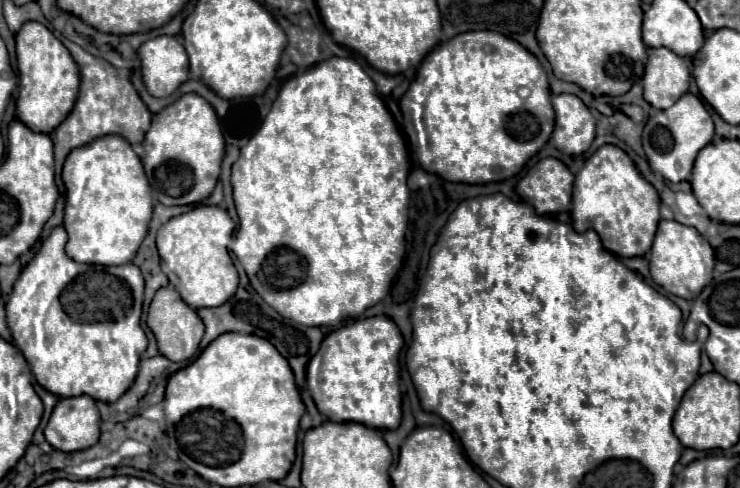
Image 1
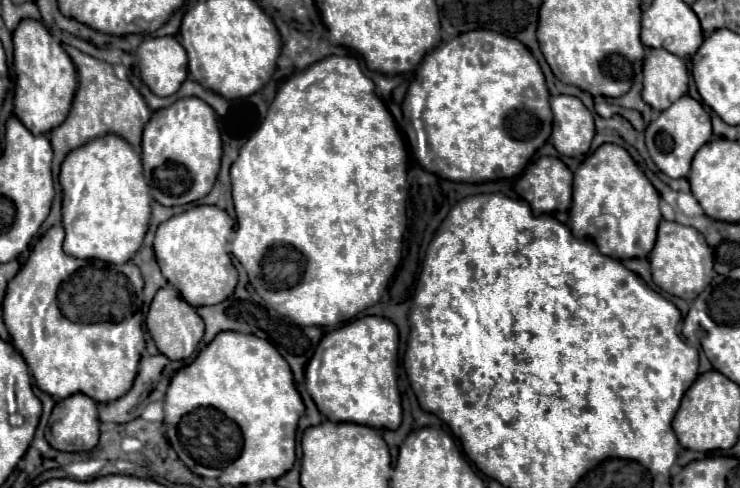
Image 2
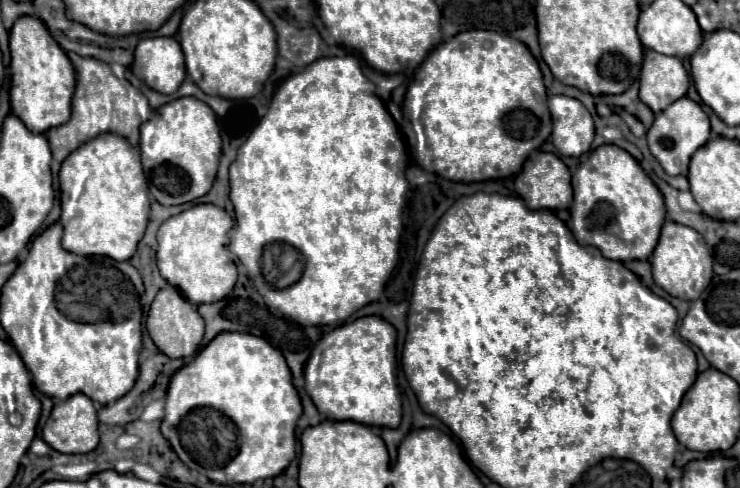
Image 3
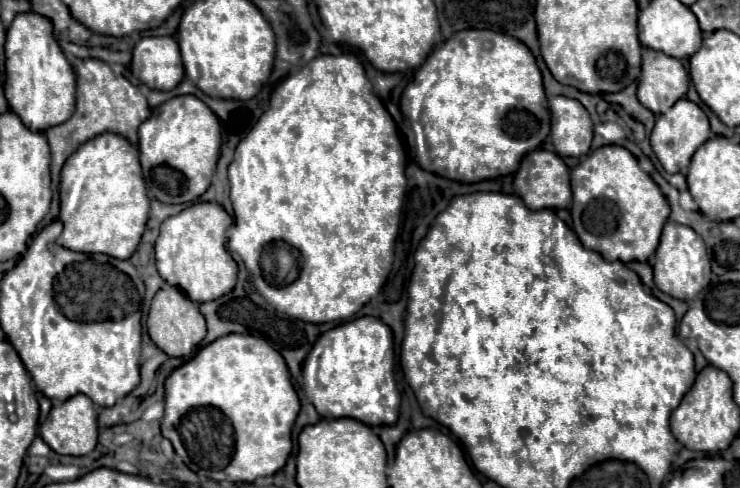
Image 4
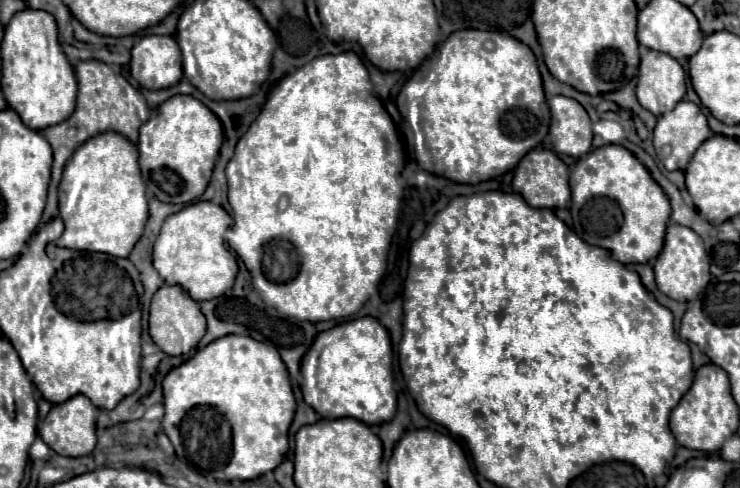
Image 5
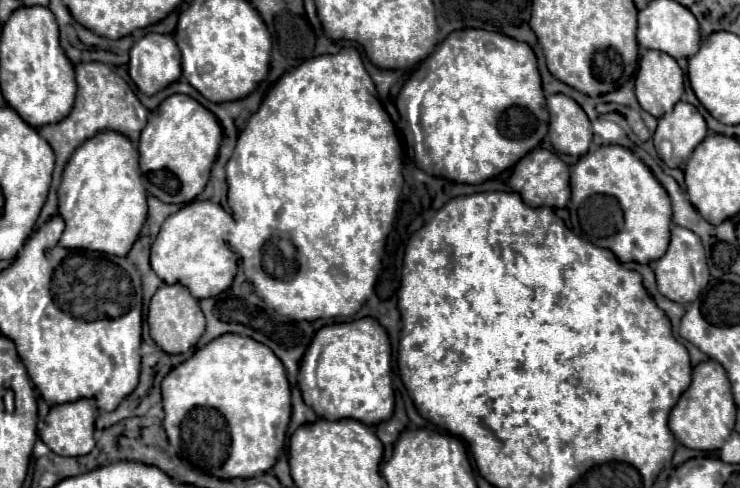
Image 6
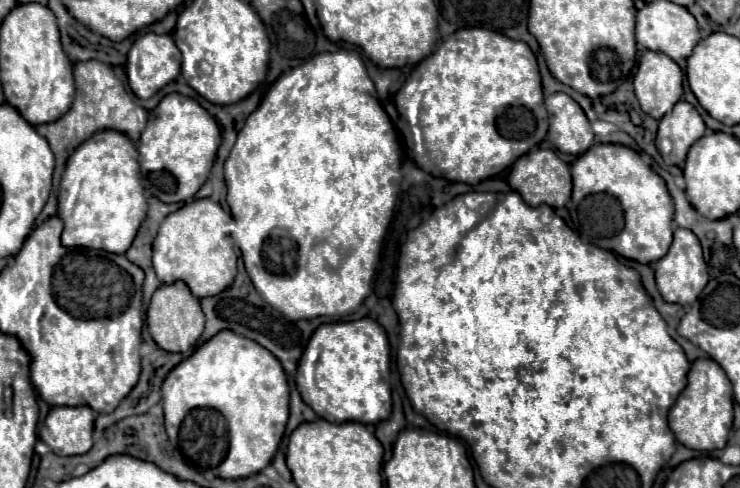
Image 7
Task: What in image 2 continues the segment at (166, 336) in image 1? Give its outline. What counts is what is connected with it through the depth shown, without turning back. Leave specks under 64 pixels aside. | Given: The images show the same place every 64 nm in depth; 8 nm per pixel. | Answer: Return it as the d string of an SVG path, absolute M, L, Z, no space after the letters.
M160 288L156 292L156 296L150 304L150 312L146 316L146 328L150 330L158 350L170 360L190 358L196 352L196 348L204 336L204 322L196 314L196 308L192 308L180 296L180 292L176 292L176 288Z

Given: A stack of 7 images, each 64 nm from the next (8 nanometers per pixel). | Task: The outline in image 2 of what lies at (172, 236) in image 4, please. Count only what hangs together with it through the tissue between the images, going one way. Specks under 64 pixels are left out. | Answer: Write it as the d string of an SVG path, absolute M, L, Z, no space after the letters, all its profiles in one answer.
M195 204L186 212L162 222L156 230L154 250L158 266L164 278L194 308L220 304L236 288L238 272L234 264L240 264L240 260L232 254L232 240L238 228L238 218L234 220L228 213L234 212L227 212L223 206Z

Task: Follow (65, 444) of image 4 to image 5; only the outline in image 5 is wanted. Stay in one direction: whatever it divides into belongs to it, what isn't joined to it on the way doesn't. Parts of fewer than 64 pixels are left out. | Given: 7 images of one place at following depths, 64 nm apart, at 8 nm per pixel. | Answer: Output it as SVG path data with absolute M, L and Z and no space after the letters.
M74 396L64 404L52 406L46 420L40 424L40 436L60 456L86 456L96 446L96 406L86 396Z

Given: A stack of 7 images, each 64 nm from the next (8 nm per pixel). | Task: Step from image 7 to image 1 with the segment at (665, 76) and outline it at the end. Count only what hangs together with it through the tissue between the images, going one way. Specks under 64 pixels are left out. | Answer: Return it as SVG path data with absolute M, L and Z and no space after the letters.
M648 48L648 64L642 86L644 98L658 110L670 108L688 92L690 72L682 56L668 48Z

